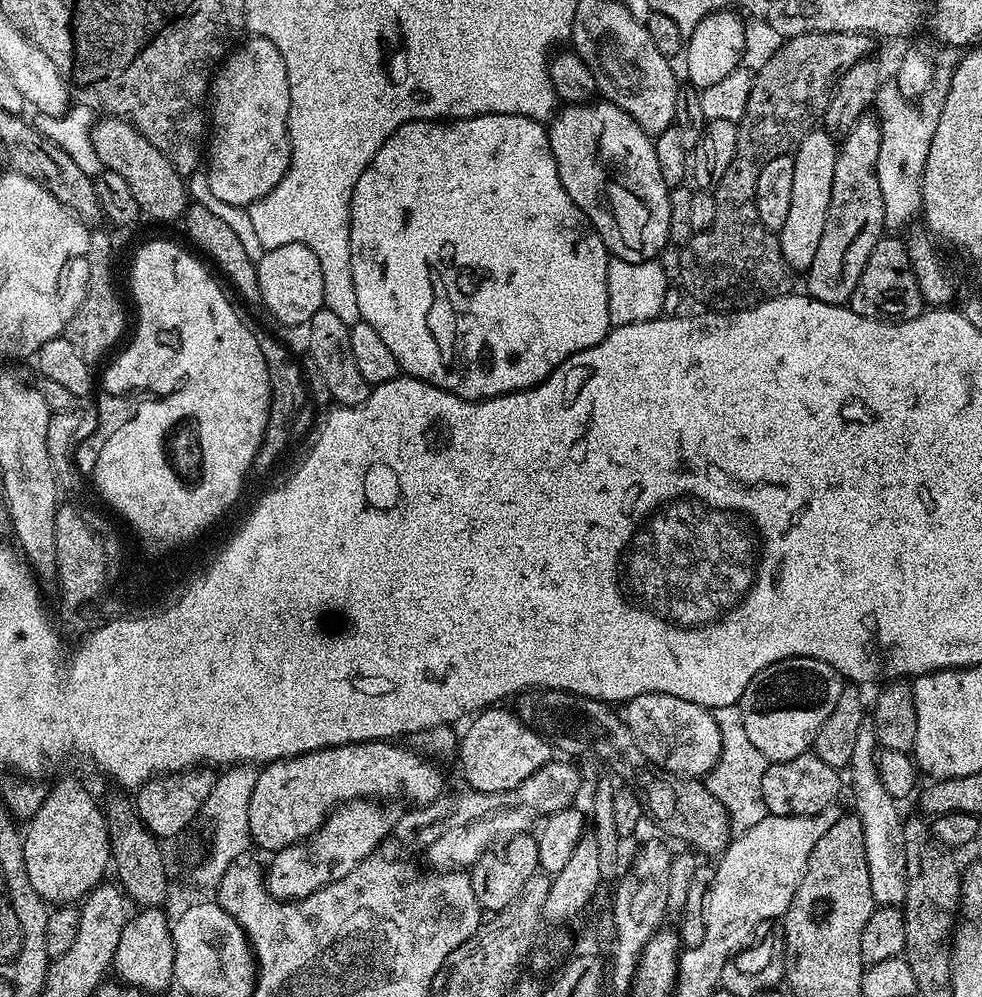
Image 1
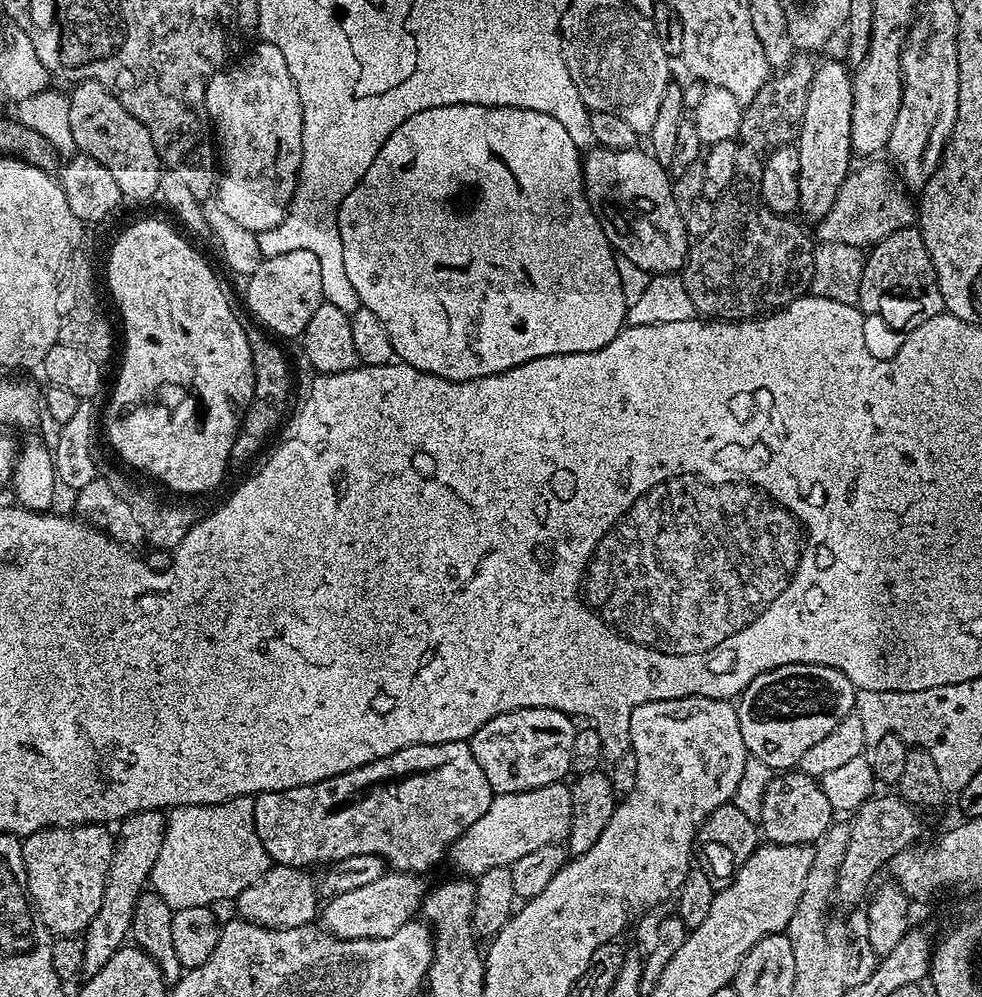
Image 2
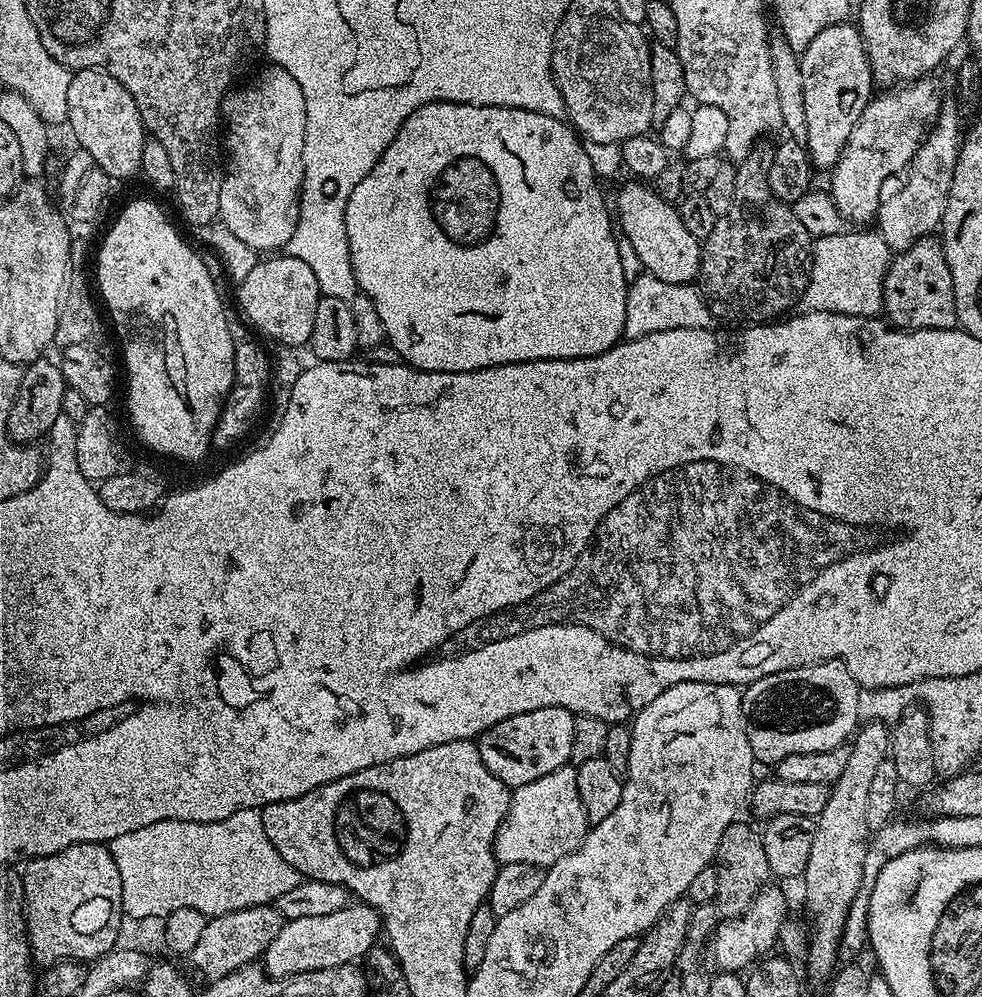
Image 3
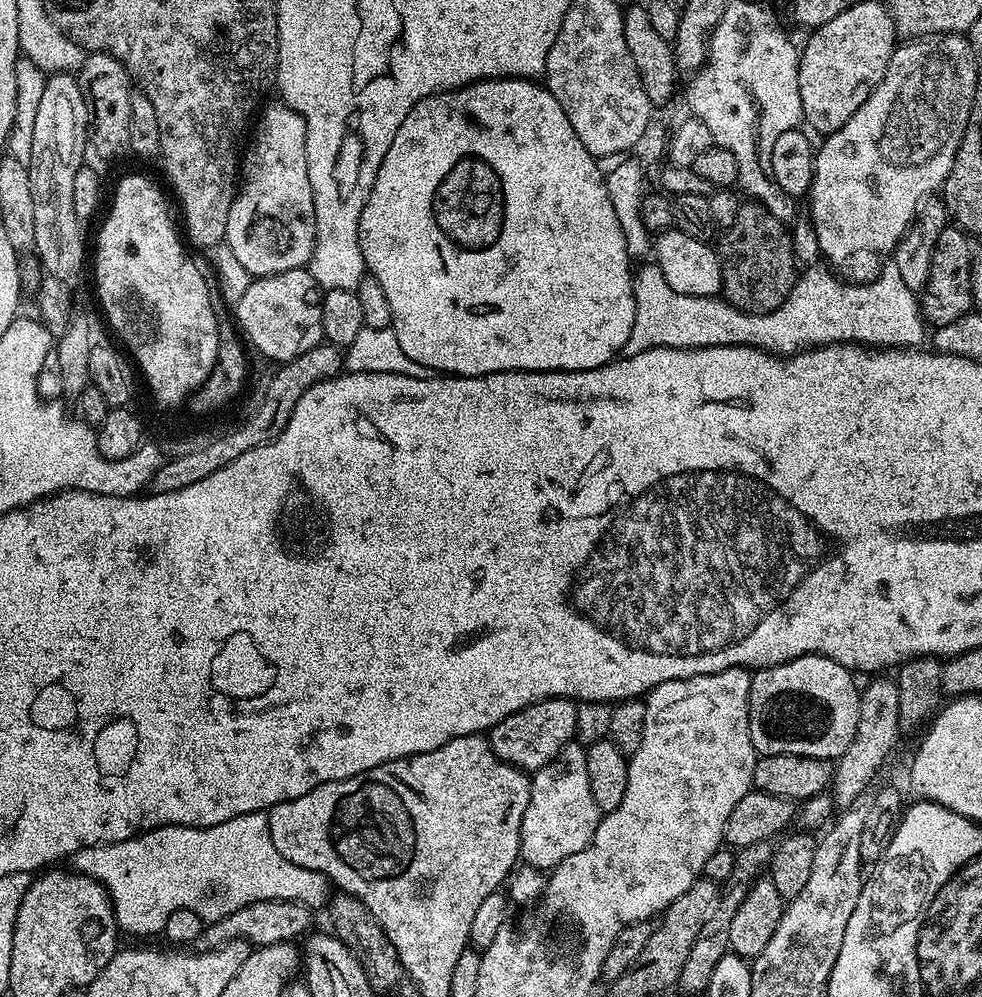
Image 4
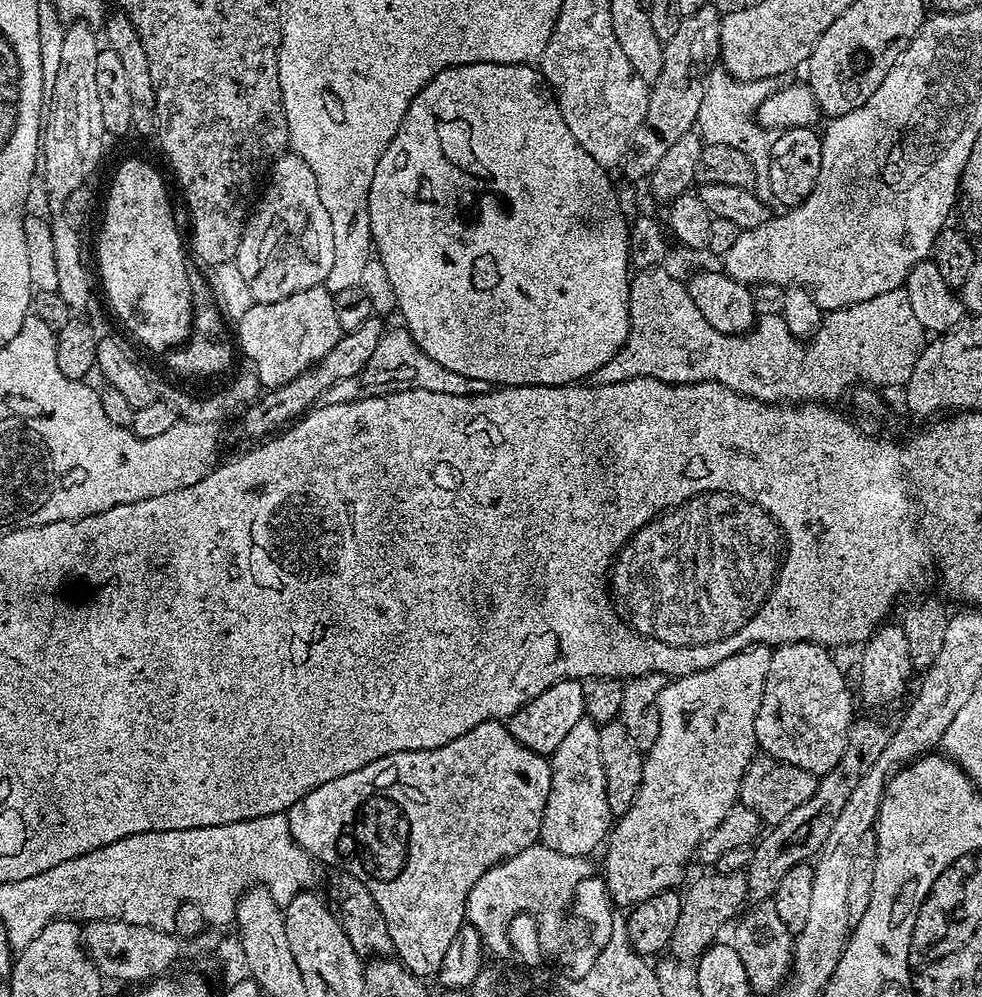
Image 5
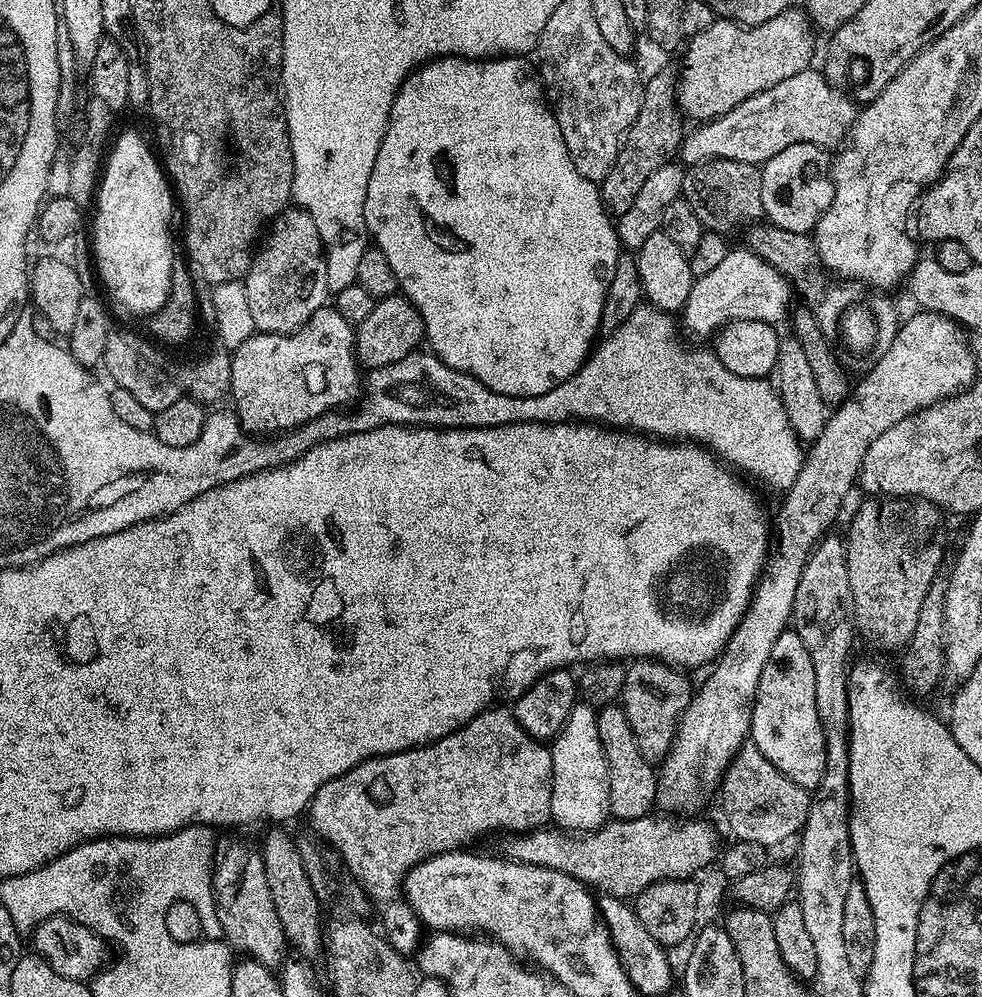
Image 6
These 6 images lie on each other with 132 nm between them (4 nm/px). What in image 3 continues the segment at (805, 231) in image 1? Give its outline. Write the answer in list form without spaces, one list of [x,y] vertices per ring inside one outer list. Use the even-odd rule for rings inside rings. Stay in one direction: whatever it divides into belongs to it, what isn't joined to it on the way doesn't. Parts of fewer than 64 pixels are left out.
[[[852,22],[827,26],[799,53],[799,62],[805,88],[808,157],[813,169],[830,170],[838,162],[850,130],[854,130],[862,110],[866,110],[874,95],[872,67],[859,27]]]

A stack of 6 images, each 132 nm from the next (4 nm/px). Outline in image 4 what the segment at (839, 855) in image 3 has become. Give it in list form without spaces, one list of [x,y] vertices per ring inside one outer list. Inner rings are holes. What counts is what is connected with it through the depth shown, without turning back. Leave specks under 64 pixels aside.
[[[872,678],[868,685],[863,685],[860,701],[858,702],[858,730],[854,730],[854,742],[846,746],[844,753],[835,761],[830,785],[830,795],[837,809],[843,810],[852,807],[857,800],[865,795],[868,783],[880,772],[880,767],[888,760],[888,755],[892,752],[892,747],[896,744],[896,739],[902,736],[899,726],[899,706],[898,690],[895,679],[880,680],[884,678]]]

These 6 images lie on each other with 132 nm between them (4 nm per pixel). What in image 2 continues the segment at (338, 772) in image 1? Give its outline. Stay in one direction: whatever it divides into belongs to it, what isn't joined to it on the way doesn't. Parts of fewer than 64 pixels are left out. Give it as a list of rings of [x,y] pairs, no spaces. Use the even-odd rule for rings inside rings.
[[[459,740],[458,742],[442,742],[441,744],[419,744],[418,746],[406,746],[394,754],[384,758],[378,758],[364,766],[358,766],[354,770],[346,770],[341,776],[326,778],[322,782],[314,782],[306,786],[294,786],[290,790],[278,790],[277,792],[261,792],[254,799],[254,826],[258,830],[258,838],[266,850],[269,861],[277,864],[285,864],[291,868],[311,869],[311,864],[331,865],[338,860],[354,858],[358,854],[375,854],[383,856],[385,861],[395,871],[423,873],[423,868],[428,868],[440,855],[447,853],[452,847],[452,843],[462,835],[486,810],[490,810],[490,802],[494,793],[490,782],[486,782],[486,774],[482,774],[482,766],[478,766],[478,761],[472,753],[471,743]]]

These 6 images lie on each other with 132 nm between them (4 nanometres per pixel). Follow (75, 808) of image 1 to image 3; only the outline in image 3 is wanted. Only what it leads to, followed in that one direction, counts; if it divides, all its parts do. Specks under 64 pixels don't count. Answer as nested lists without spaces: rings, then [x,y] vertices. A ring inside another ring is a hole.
[[[75,844],[66,846],[66,850],[58,850],[58,854],[49,856],[33,856],[23,865],[22,879],[24,881],[24,919],[28,921],[28,945],[32,947],[32,959],[37,965],[56,964],[59,960],[78,960],[91,962],[104,956],[116,947],[119,922],[126,915],[122,902],[122,877],[118,874],[118,866],[110,854],[108,844]]]

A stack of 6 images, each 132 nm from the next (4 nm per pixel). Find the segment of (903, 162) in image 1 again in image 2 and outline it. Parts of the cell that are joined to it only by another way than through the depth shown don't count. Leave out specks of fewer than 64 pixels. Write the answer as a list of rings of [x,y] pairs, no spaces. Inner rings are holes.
[[[876,162],[869,164],[872,164],[869,168],[862,169],[860,173],[857,171],[855,174],[849,174],[846,178],[830,214],[815,225],[817,241],[826,244],[845,244],[868,250],[872,245],[882,242],[886,234],[894,234],[894,230],[907,228],[913,223],[913,205],[912,208],[908,205],[907,198],[903,196],[905,193],[898,187],[889,169],[879,168]]]

